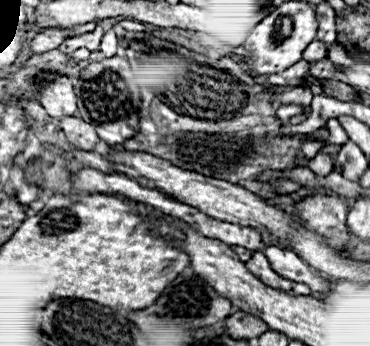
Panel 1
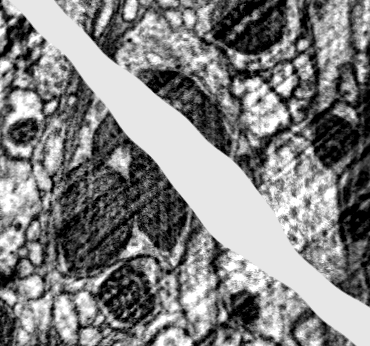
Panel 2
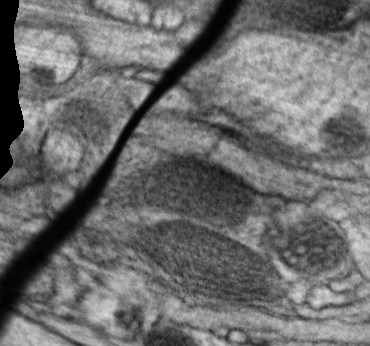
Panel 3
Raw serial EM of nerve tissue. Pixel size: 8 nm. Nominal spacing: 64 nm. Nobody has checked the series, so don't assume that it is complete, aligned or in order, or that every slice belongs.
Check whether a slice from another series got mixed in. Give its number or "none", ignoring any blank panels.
none

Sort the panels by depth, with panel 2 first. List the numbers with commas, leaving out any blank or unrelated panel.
2, 3, 1

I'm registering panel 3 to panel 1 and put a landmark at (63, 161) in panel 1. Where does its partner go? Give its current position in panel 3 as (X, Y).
(351, 179)

